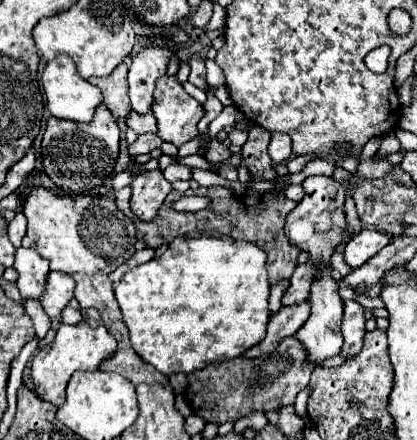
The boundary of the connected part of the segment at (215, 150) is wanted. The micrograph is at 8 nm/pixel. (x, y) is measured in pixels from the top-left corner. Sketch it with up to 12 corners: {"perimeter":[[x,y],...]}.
{"perimeter":[[217,137],[205,151],[209,163],[225,163],[231,151]]}

